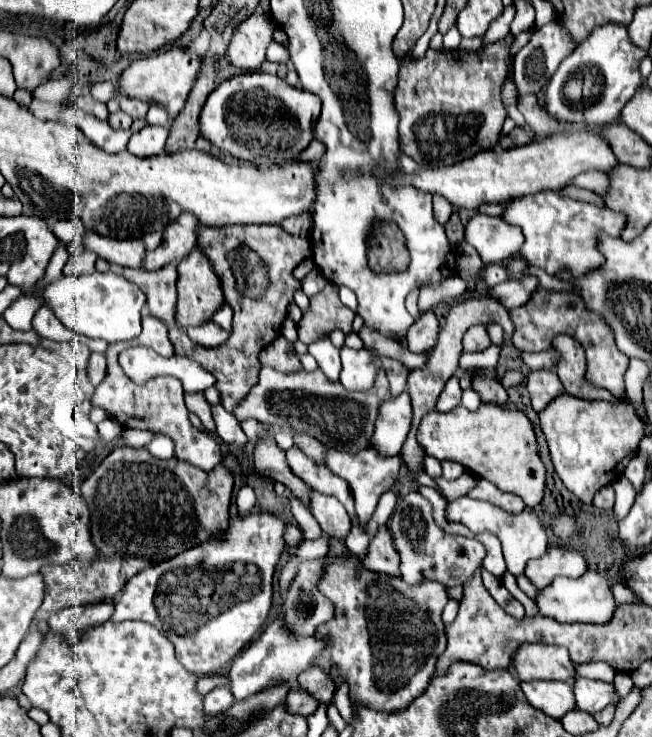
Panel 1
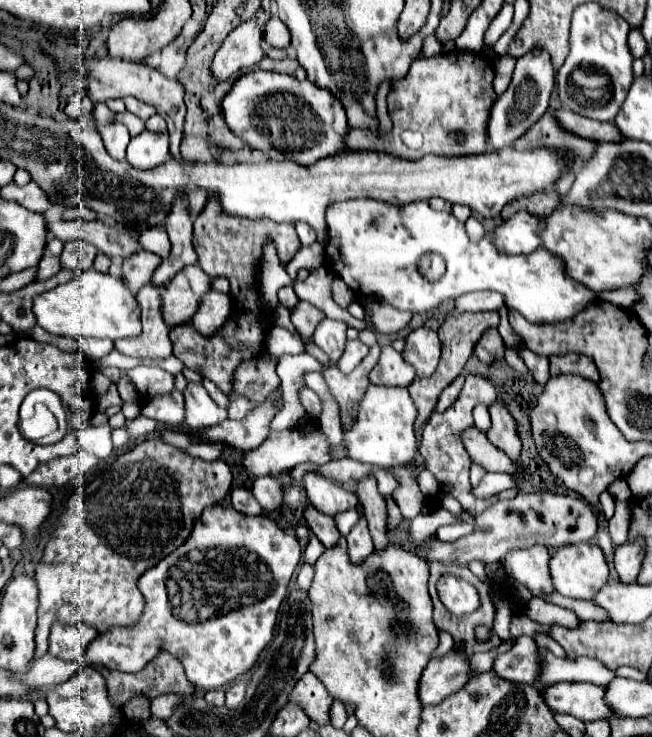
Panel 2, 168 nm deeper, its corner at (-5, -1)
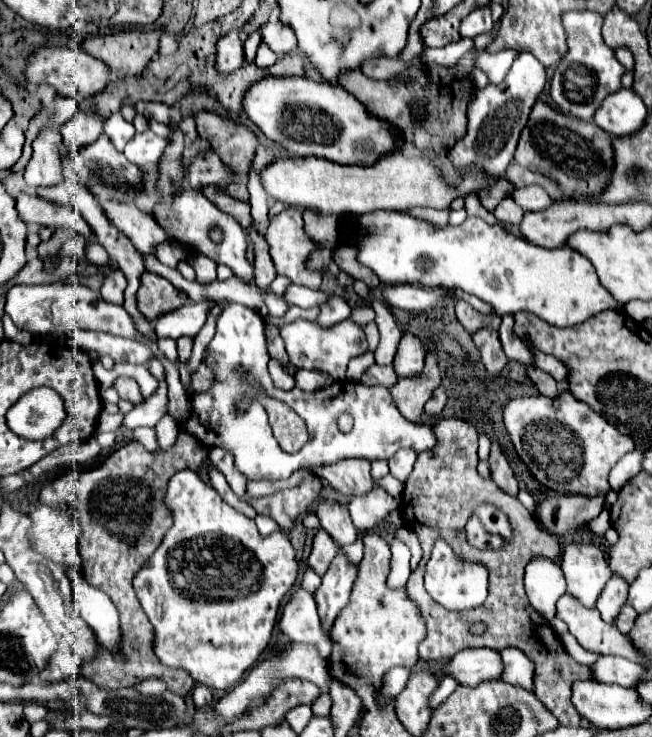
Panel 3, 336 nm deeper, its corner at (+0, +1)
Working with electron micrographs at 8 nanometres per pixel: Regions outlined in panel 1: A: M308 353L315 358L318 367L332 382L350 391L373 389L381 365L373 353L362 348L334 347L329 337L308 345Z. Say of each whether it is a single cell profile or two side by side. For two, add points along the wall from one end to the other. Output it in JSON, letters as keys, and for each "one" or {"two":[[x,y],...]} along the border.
{"A":{"two":[[340,349],[341,371],[339,381]]}}

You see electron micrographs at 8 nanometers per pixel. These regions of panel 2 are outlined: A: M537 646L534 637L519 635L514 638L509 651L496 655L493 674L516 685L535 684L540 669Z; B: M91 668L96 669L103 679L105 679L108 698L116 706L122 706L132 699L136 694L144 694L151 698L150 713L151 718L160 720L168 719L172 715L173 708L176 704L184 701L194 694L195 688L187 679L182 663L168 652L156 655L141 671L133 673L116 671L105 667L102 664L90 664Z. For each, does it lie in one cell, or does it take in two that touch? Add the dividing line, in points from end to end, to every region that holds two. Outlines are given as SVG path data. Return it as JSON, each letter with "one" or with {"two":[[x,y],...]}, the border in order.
{"A":"one","B":{"two":[[184,697],[174,693],[163,693],[155,696],[152,700]]}}

